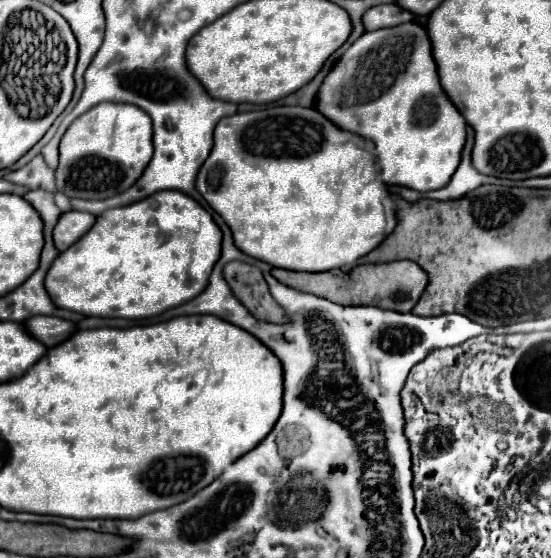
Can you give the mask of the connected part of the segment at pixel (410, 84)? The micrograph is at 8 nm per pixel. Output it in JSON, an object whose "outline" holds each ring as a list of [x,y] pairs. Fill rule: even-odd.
{"outline":[[[416,22],[366,32],[342,54],[338,64],[326,76],[316,106],[316,110],[328,116],[328,120],[332,120],[336,126],[340,124],[340,128],[366,136],[376,144],[386,184],[408,186],[420,192],[448,184],[452,172],[456,172],[456,164],[460,162],[468,126],[460,110],[456,110],[438,82],[438,66],[434,62],[430,44],[428,30]]]}

